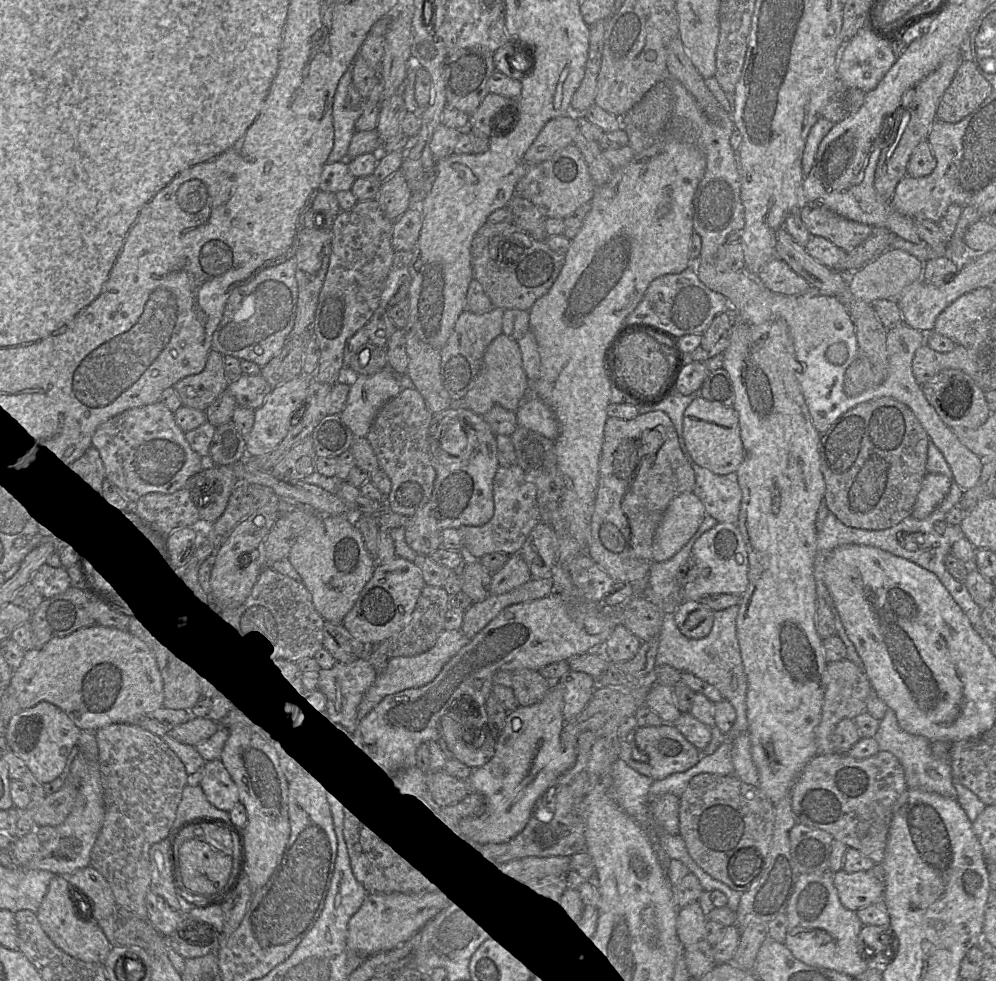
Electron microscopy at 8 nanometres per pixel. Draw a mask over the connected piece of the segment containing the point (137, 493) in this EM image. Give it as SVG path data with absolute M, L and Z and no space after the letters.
M157 402L131 408L102 423L92 436L91 447L99 452L106 481L113 484L128 502L135 502L152 492L172 494L184 488L190 477L206 467L206 459L191 448L184 434L176 424L174 414L164 404Z

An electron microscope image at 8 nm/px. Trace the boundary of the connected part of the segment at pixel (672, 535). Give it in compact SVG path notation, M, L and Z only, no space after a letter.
M692 492L675 497L667 507L656 529L652 555L655 562L664 562L678 553L697 532L705 517L705 507Z

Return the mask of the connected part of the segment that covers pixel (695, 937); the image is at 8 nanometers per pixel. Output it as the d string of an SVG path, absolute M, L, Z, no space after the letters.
M698 901L678 909L677 934L684 947L705 939L707 916Z

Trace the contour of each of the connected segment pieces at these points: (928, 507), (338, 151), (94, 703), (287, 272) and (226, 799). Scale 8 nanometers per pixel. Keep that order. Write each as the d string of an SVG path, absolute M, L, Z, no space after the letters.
M927 473L922 481L911 516L922 520L928 517L944 500L951 481L943 474Z
M352 64L342 75L333 99L334 145L328 157L328 163L347 160L351 139L356 132L355 123L363 108L350 108L346 105L347 89L353 84Z
M98 624L82 627L67 636L53 638L42 647L25 651L23 661L13 672L10 686L14 689L15 697L21 709L30 708L41 701L50 702L63 710L82 731L97 731L112 723L137 724L138 719L162 707L164 699L163 679L152 647L142 637L134 633Z
M295 257L267 268L230 294L222 319L212 335L211 350L222 356L265 366L283 349L293 329L298 300Z
M220 759L207 761L203 765L200 786L208 801L220 810L230 812L240 802L239 790Z

